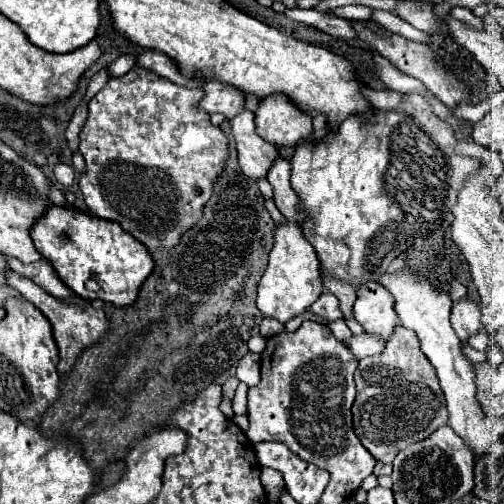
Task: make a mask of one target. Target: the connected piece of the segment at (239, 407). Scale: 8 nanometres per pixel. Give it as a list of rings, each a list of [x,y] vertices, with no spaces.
[[[240,382],[240,384],[238,384],[238,390],[236,390],[236,396],[234,396],[234,400],[232,400],[232,410],[234,410],[234,414],[238,414],[238,416],[246,416],[246,414],[248,414],[246,392],[248,392],[246,384]]]

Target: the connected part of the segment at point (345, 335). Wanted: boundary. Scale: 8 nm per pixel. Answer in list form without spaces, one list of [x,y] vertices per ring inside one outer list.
[[[344,320],[330,322],[328,326],[330,326],[330,330],[332,330],[332,334],[334,334],[334,338],[336,338],[336,340],[340,340],[340,342],[348,342],[348,340],[352,338],[352,332],[350,332],[350,328],[346,326],[346,322],[344,322]]]

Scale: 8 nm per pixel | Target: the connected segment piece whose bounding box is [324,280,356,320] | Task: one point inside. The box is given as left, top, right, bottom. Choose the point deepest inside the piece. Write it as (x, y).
(345, 293)

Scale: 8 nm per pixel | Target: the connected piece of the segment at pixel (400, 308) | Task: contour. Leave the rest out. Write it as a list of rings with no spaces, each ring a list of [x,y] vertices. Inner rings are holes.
[[[406,268],[396,272],[396,274],[386,274],[380,278],[380,282],[390,290],[394,296],[396,304],[394,310],[400,316],[402,326],[410,328],[416,332],[422,352],[430,360],[430,364],[436,368],[436,374],[440,378],[440,386],[444,390],[446,402],[448,402],[448,424],[474,448],[474,454],[480,456],[490,448],[490,438],[486,432],[486,426],[482,422],[482,408],[476,400],[476,372],[474,372],[474,362],[468,360],[462,352],[460,340],[450,324],[450,306],[452,300],[448,294],[438,292],[430,286],[430,282],[418,274],[408,272]]]

